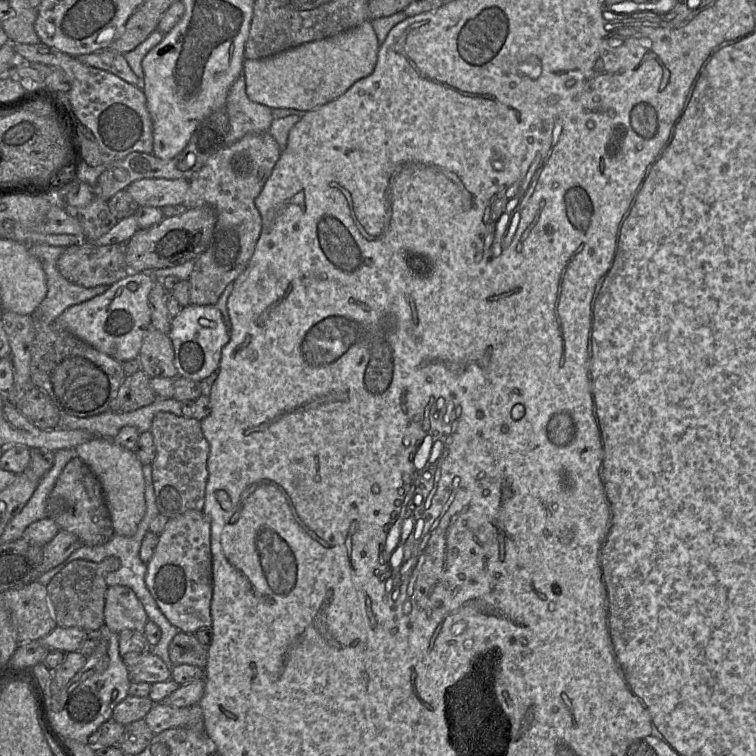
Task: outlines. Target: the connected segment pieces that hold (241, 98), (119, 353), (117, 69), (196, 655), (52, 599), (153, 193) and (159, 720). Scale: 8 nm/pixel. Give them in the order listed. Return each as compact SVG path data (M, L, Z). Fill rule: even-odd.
M243 72L231 86L226 110L229 119L226 145L231 145L248 134L269 132L274 120L272 108L248 98Z
M130 272L101 295L68 308L54 324L120 362L138 358L144 336L151 328L149 294L154 279L149 273Z
M100 50L94 53L76 57L81 63L112 73L131 85L138 87L139 79L132 71L123 55L109 50Z
M180 631L169 644L169 656L173 665L189 664L204 669L208 653L194 634Z
M75 560L57 573L46 586L49 604L60 627L98 630L104 622L105 594L108 588L98 563Z
M145 178L132 182L125 190L139 207L158 207L182 204L189 188L189 180Z
M154 703L144 719L157 735L167 729L190 728L197 733L205 733L205 722L199 704L188 707L171 707L164 703Z

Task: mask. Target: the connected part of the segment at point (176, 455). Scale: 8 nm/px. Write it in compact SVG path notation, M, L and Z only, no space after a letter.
M159 412L153 418L150 432L156 449L156 455L151 466L159 514L171 519L188 510L202 511L208 479L209 443L202 432L201 422L170 412Z

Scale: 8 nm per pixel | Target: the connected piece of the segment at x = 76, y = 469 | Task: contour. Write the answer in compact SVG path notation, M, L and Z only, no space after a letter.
M77 455L66 464L48 496L46 516L55 521L60 530L76 534L83 545L103 545L115 534L102 485L89 466Z

